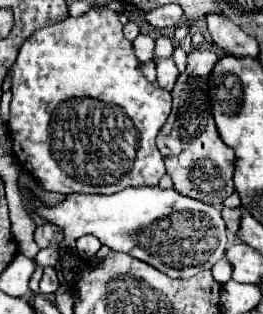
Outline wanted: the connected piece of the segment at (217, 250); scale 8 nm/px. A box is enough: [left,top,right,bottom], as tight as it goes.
[29,187,227,285]

